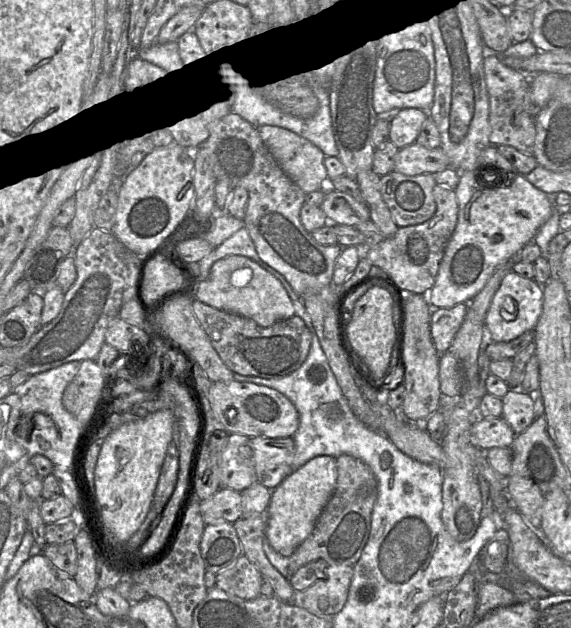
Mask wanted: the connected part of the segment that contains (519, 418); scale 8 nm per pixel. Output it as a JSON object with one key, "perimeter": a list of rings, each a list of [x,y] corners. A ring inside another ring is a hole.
{"perimeter":[[[510,388],[502,397],[502,417],[516,435],[525,431],[535,420],[535,394]]]}

